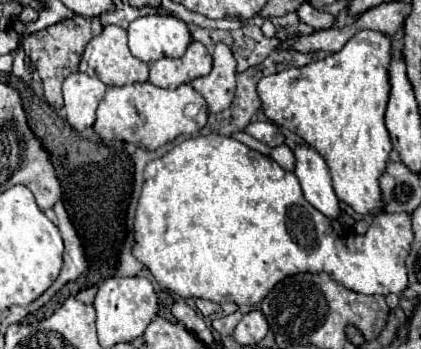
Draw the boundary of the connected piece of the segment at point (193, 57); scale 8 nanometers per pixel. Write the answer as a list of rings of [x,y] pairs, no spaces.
[[[192,41],[188,51],[180,59],[162,57],[156,63],[150,63],[150,83],[164,89],[176,89],[182,83],[190,83],[192,79],[208,75],[212,69],[212,55],[208,49]]]

